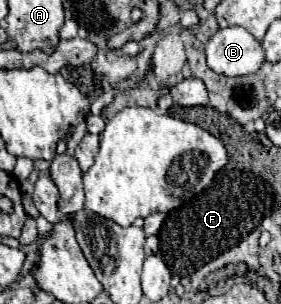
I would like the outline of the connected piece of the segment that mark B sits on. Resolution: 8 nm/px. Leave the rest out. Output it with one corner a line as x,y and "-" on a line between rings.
240,26
218,30
206,44
208,66
224,76
248,76
264,62
262,44

